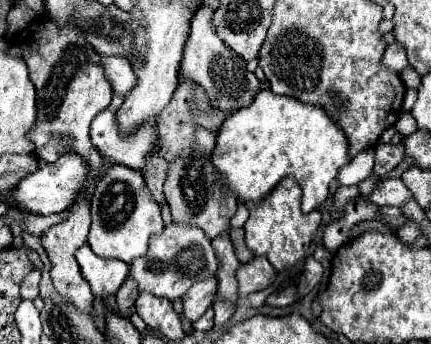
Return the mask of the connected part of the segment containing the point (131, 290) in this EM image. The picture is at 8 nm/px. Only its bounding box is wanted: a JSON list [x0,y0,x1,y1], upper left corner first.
[116,277,138,317]

